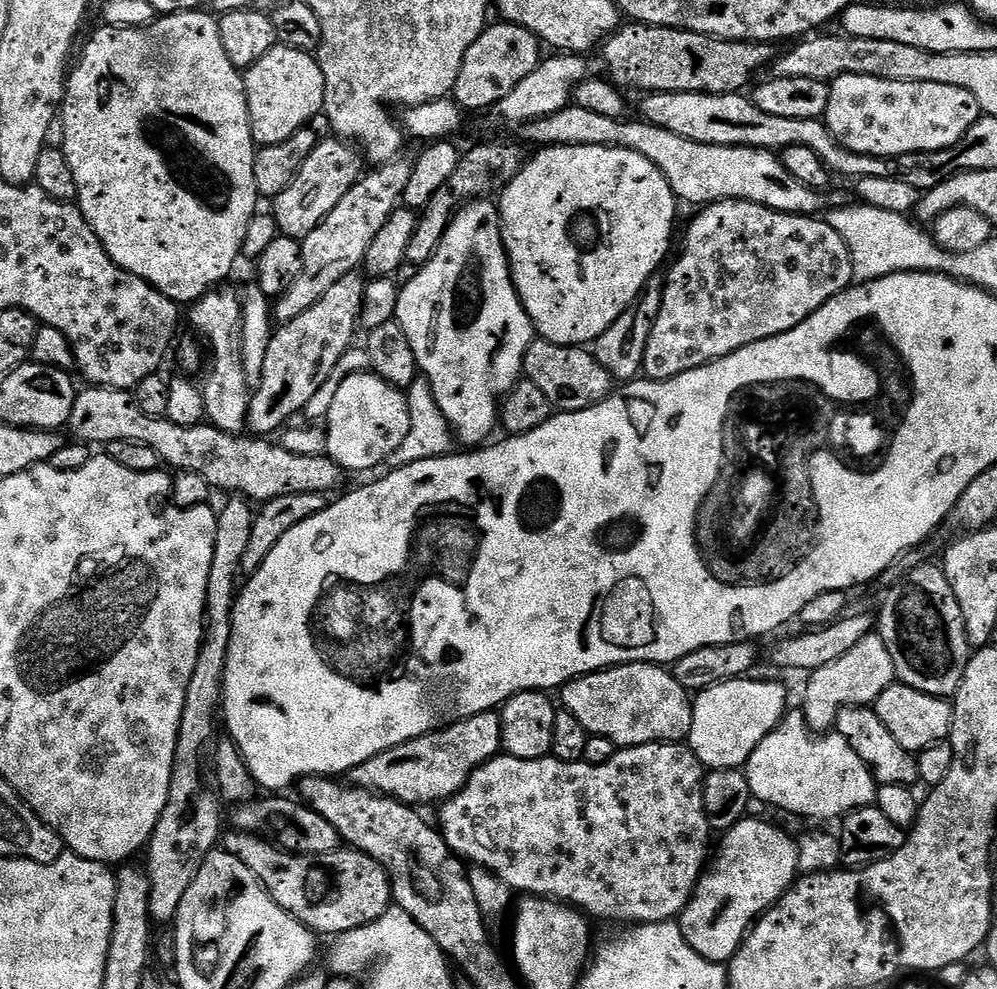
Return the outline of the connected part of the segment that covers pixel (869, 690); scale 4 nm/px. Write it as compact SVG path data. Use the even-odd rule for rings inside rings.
M879 634L862 638L862 642L854 646L854 650L849 650L844 657L838 658L838 662L830 662L830 666L822 666L811 673L807 680L802 711L809 728L817 734L827 733L835 725L843 708L875 705L878 694L897 683L890 650L886 650L886 642L882 642Z

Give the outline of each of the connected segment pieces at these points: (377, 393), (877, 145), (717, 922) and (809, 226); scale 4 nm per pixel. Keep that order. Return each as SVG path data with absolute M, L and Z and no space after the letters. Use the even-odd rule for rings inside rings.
M371 371L359 372L346 378L346 382L338 386L338 395L334 397L330 414L326 417L327 455L349 473L368 472L371 468L378 467L399 448L401 451L405 447L414 426L408 404L410 405L409 397L401 389L388 384Z
M846 74L831 81L830 102L822 119L833 138L846 150L863 156L901 156L954 146L981 115L974 94L970 90L958 90L958 86L941 86L939 82L890 82L886 78Z
M752 819L739 820L719 837L720 849L717 852L715 849L690 902L678 917L686 942L690 942L702 958L715 964L727 965L753 924L775 906L798 879L797 841L767 819Z
M719 200L697 212L688 224L680 257L671 261L672 269L671 264L667 269L662 306L654 330L650 330L650 342L646 342L642 372L649 380L669 380L754 342L786 334L854 283L850 250L827 219L770 210L745 200Z

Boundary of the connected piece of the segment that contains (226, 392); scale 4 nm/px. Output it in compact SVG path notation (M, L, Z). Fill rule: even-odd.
M217 286L205 296L200 297L191 305L192 328L197 337L204 336L203 343L208 343L212 369L208 377L202 380L204 393L204 415L207 423L213 424L218 430L240 434L245 431L248 423L248 402L250 399L250 383L244 373L241 360L241 293L229 286ZM212 351L212 356L211 352Z

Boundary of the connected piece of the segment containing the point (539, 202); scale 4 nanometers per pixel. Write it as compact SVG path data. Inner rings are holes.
M553 144L533 152L536 153L533 156L531 153L524 169L504 187L503 192L498 196L500 229L504 239L504 248L508 252L508 266L512 270L512 281L526 314L532 320L533 329L543 339L555 344L588 346L595 342L603 332L610 330L610 326L614 326L614 322L618 322L620 315L640 297L640 293L644 291L649 280L659 273L656 271L660 267L662 267L661 269L665 267L666 261L669 259L668 251L672 248L672 231L676 228L678 201L676 195L672 193L670 182L666 182L662 170L658 170L658 166L654 166L654 162L650 162L650 158L642 158L642 154L638 154L634 150L611 148L610 146Z

